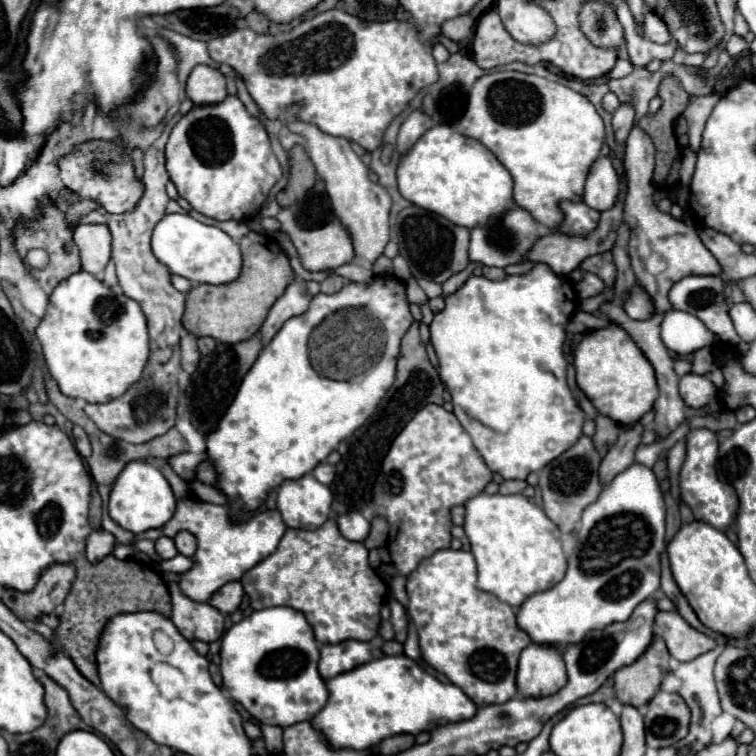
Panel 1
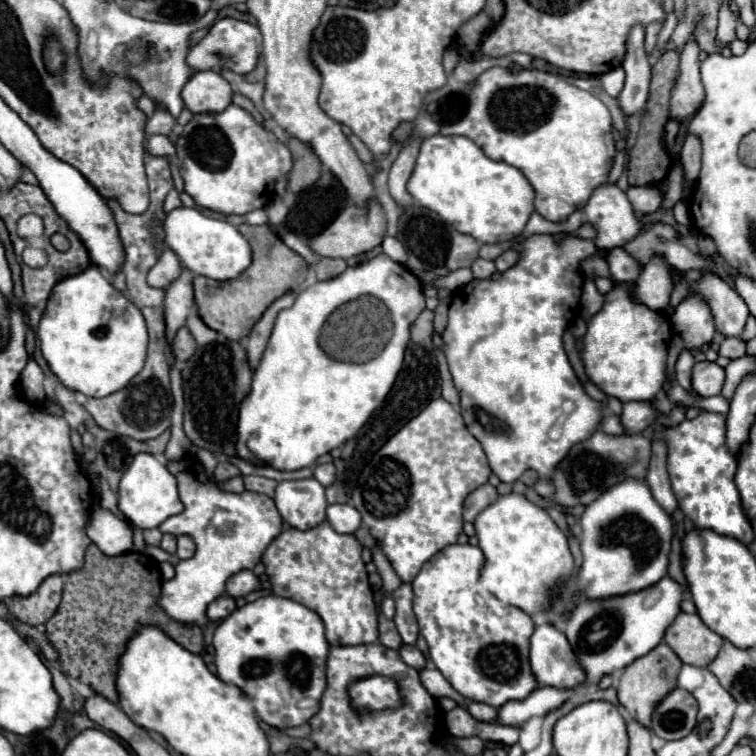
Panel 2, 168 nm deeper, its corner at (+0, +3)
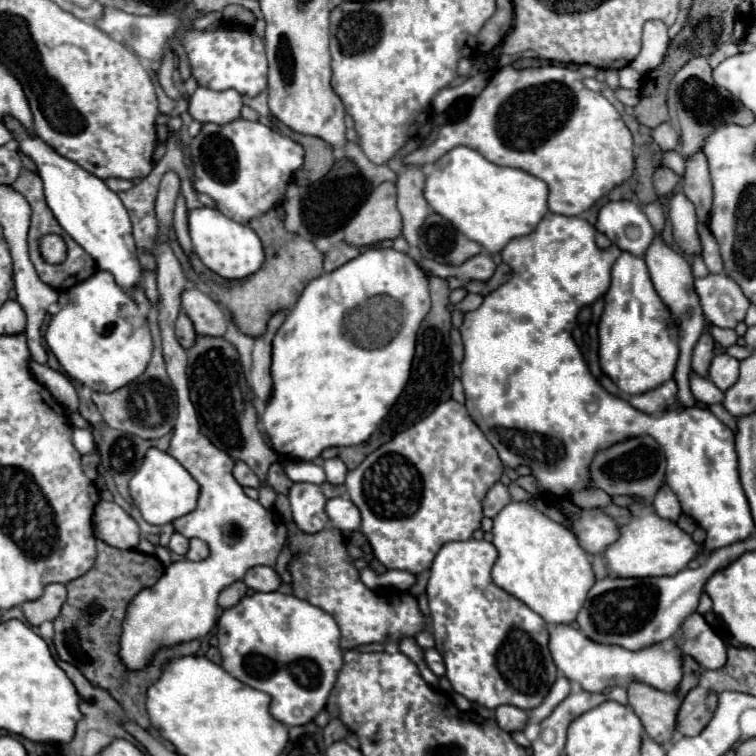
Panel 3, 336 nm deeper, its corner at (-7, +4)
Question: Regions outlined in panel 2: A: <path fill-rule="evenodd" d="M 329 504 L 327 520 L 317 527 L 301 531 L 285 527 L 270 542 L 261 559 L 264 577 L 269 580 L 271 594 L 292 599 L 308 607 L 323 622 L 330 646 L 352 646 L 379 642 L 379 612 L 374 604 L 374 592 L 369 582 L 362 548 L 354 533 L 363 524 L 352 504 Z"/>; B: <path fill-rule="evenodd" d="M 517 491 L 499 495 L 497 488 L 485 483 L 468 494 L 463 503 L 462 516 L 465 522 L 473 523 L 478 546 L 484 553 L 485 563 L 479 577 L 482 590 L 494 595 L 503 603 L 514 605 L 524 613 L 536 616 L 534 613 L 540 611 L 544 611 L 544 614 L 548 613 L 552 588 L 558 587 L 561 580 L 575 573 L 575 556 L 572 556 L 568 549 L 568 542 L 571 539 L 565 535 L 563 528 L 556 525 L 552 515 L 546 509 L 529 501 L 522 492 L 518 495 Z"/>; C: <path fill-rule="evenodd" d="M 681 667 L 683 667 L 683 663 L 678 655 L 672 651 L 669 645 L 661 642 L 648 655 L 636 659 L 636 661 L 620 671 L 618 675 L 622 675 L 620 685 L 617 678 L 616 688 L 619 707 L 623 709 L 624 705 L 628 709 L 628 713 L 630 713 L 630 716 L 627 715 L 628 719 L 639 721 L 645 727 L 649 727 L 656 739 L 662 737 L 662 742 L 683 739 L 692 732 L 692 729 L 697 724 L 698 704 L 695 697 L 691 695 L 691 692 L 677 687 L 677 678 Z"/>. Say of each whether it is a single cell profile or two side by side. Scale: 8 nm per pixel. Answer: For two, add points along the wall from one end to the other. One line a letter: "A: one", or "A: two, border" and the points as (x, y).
A: two, border (326, 520), (338, 532), (353, 534)
B: two, border (499, 496), (488, 504), (475, 517), (473, 522)
C: two, border (676, 687), (670, 690), (655, 705), (650, 715), (649, 726)

